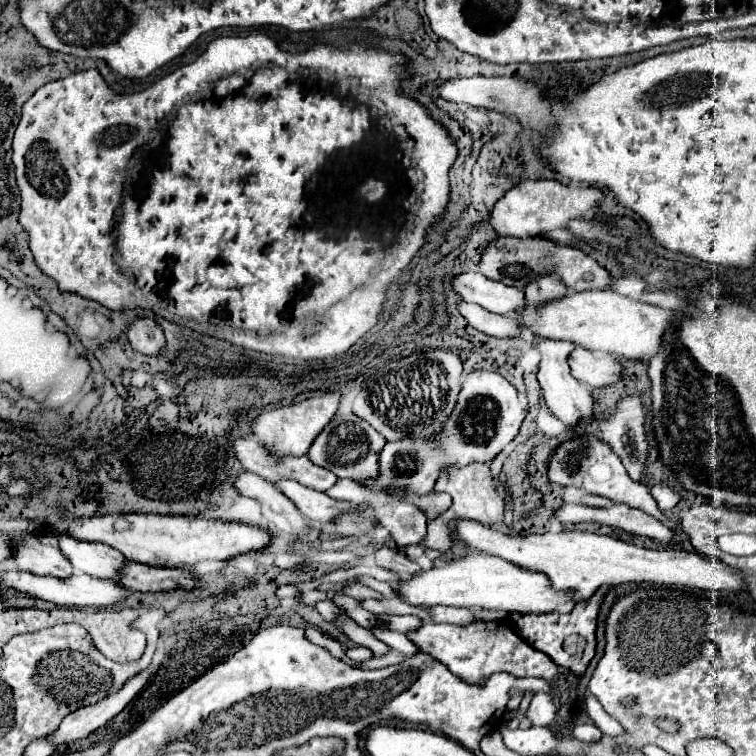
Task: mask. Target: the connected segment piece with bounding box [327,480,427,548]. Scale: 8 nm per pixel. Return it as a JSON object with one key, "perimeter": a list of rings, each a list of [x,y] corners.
{"perimeter":[[[339,480],[333,488],[327,490],[327,494],[329,494],[331,498],[347,500],[347,502],[351,502],[351,504],[369,508],[369,510],[373,512],[373,516],[379,520],[379,524],[389,530],[389,534],[393,536],[393,540],[395,540],[395,544],[397,544],[399,548],[405,548],[405,546],[409,546],[409,544],[421,544],[423,538],[425,538],[425,534],[427,534],[425,514],[423,514],[417,506],[413,506],[413,504],[409,504],[409,502],[397,500],[397,498],[393,498],[393,496],[389,498],[387,494],[381,494],[381,492],[377,492],[377,490],[369,490],[369,488],[365,488],[365,486],[359,486],[357,482],[349,482],[349,480]]]}

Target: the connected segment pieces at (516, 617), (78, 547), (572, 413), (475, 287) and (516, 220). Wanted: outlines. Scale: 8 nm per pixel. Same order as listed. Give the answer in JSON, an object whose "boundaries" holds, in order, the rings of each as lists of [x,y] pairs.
{"boundaries":[[[[601,586],[587,602],[577,602],[577,608],[573,608],[569,614],[549,612],[549,614],[511,614],[513,628],[517,634],[527,640],[533,648],[549,654],[553,662],[561,668],[569,668],[577,678],[581,678],[595,656],[595,620],[599,614],[599,608],[603,604],[605,594],[609,592],[609,586]]],[[[61,538],[59,548],[73,562],[73,568],[93,578],[117,580],[125,558],[119,550],[95,542],[77,542],[75,538]]],[[[541,340],[539,342],[539,352],[541,352],[541,364],[539,364],[539,384],[543,390],[543,400],[549,406],[549,410],[553,412],[553,416],[557,416],[567,430],[575,430],[579,420],[591,418],[593,416],[593,408],[595,408],[595,400],[591,394],[591,388],[583,386],[577,378],[571,376],[571,368],[567,364],[569,354],[573,352],[573,344],[571,342],[563,342],[563,340]]],[[[465,272],[453,280],[453,288],[465,302],[479,304],[495,314],[517,314],[525,308],[523,290],[485,278],[481,272]]],[[[529,180],[521,182],[521,186],[513,186],[501,202],[491,212],[491,226],[499,236],[515,236],[515,238],[535,238],[541,232],[551,232],[557,228],[565,228],[569,220],[581,218],[591,212],[601,200],[603,192],[591,186],[565,186],[557,180]]]]}

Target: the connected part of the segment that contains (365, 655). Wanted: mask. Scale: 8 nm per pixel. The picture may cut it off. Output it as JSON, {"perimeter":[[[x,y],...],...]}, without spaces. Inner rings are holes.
{"perimeter":[[[353,646],[353,648],[349,648],[347,650],[347,654],[349,654],[349,658],[353,660],[353,662],[365,662],[365,660],[369,660],[371,656],[373,656],[373,652],[369,650],[369,648],[363,648],[363,646]]]}

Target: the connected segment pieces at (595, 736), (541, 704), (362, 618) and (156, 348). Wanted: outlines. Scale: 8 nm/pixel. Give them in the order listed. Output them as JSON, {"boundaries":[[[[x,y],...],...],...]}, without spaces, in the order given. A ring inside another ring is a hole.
{"boundaries":[[[[581,723],[576,724],[570,729],[570,734],[584,742],[596,742],[602,737],[602,732],[594,724]]],[[[539,692],[531,698],[527,718],[531,720],[533,726],[551,726],[555,720],[555,704],[551,700],[551,694]]],[[[337,593],[332,602],[345,610],[348,617],[364,628],[371,629],[377,624],[376,616],[365,610],[360,602],[349,596]]],[[[151,318],[135,320],[133,326],[129,326],[129,330],[127,330],[127,338],[129,338],[133,350],[147,354],[147,356],[161,356],[161,352],[165,348],[165,336],[163,336],[159,324],[153,322]]]]}

